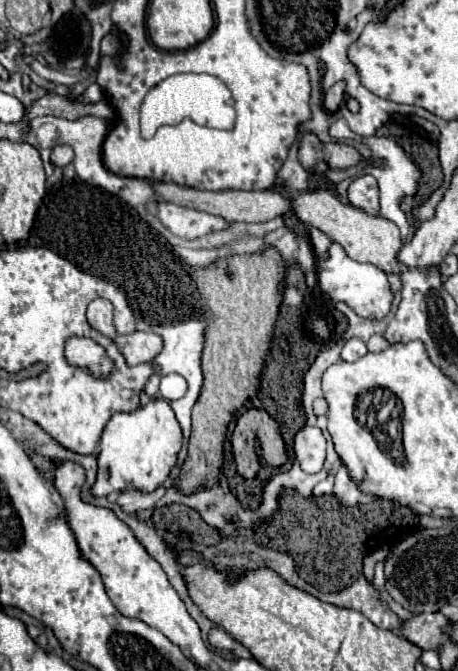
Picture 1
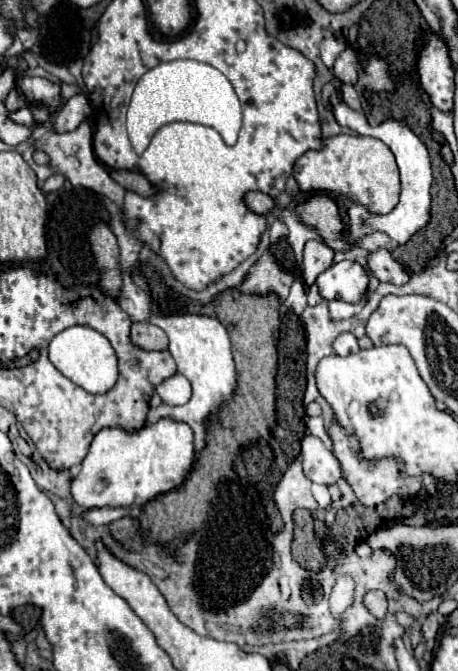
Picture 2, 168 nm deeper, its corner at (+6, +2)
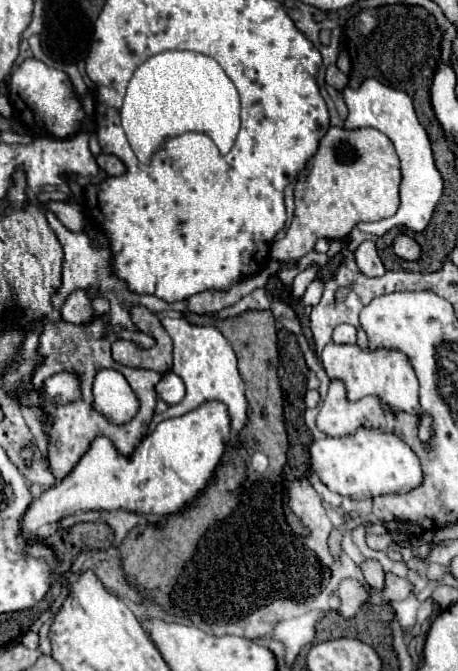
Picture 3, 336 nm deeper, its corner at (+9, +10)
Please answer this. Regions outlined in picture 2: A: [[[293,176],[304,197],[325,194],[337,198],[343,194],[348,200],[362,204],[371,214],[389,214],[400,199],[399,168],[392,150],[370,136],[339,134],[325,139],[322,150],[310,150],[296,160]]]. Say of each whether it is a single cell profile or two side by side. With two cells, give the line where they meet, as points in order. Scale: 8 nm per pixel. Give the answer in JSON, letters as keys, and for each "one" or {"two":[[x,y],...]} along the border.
{"A":"one"}

